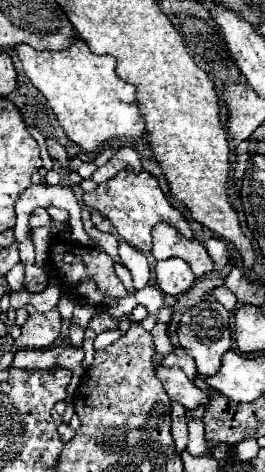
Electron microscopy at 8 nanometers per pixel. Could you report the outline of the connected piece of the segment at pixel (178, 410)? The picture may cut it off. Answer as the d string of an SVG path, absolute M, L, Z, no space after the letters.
M180 403L172 405L172 437L176 451L182 453L188 445L188 427L186 427L186 409Z

